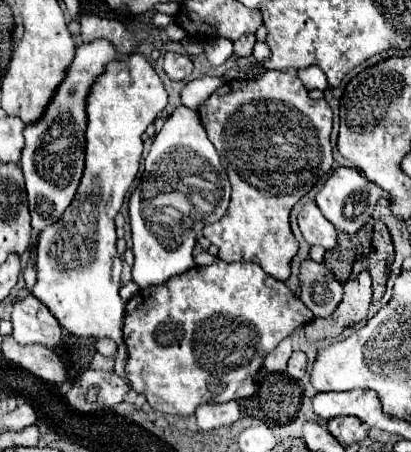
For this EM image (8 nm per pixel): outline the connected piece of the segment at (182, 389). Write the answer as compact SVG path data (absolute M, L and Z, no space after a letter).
M218 259L208 267L194 267L162 285L140 289L126 303L124 343L128 349L126 373L130 385L136 393L146 395L154 411L172 415L192 415L200 403L226 403L250 397L256 391L254 377L264 357L312 317L282 281L270 277L256 263L226 263Z

